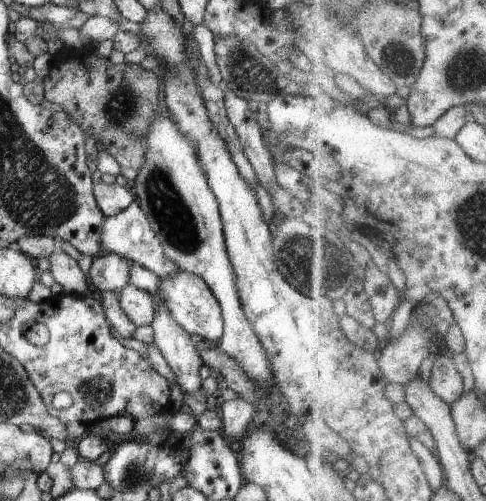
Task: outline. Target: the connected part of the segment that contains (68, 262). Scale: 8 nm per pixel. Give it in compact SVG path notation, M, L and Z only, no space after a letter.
M56 248L49 257L49 271L66 295L86 296L90 294L90 287L86 275L82 272L78 262L64 253L62 249Z

